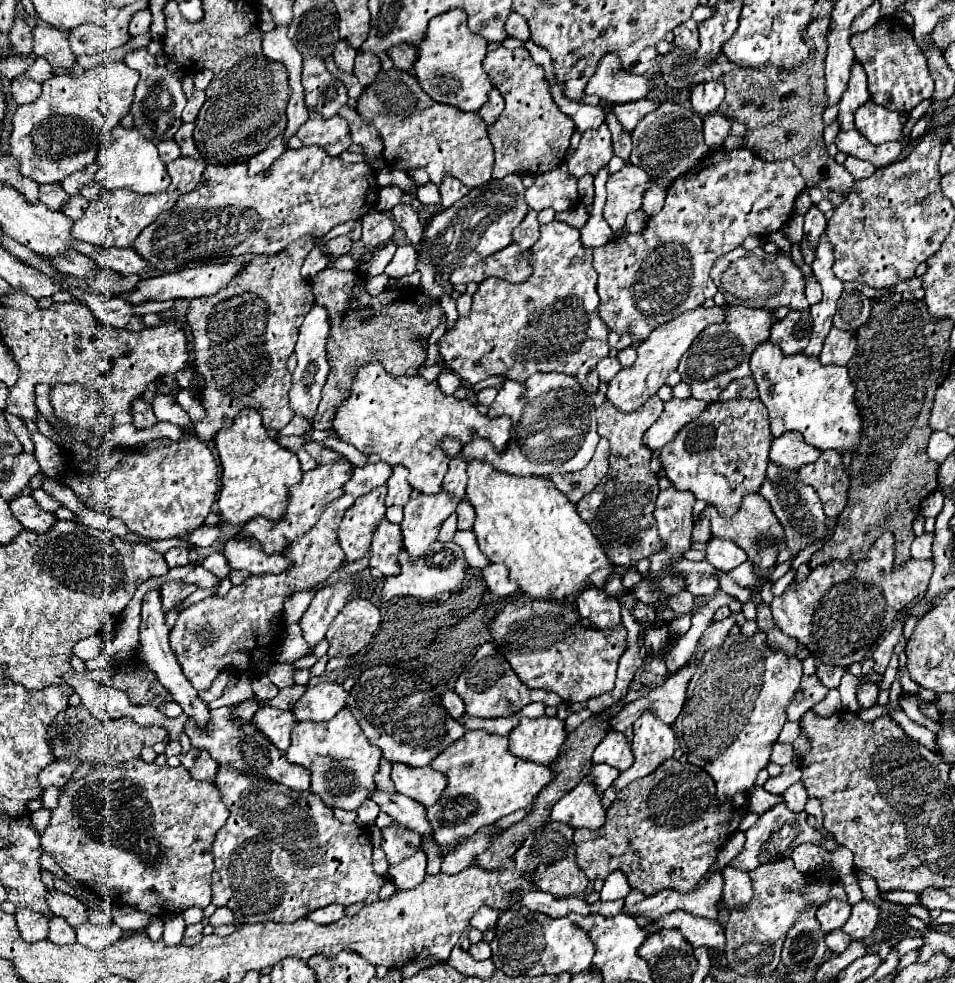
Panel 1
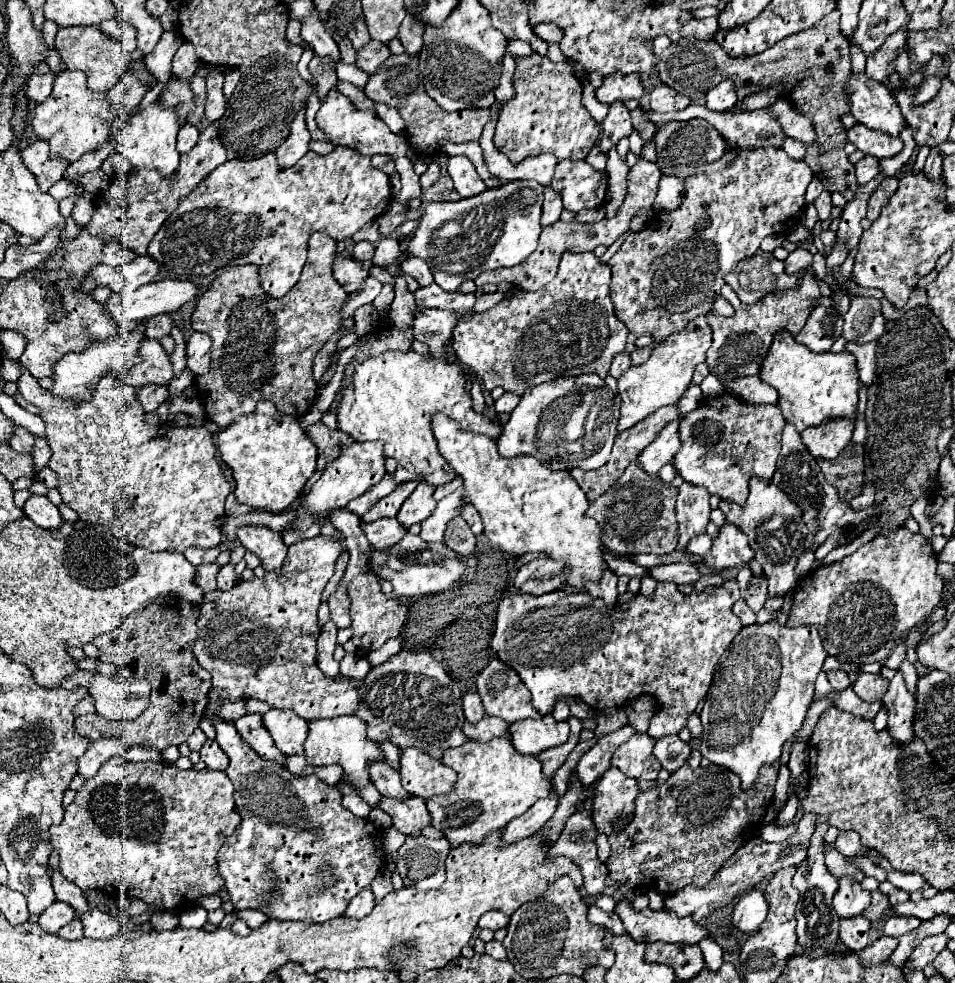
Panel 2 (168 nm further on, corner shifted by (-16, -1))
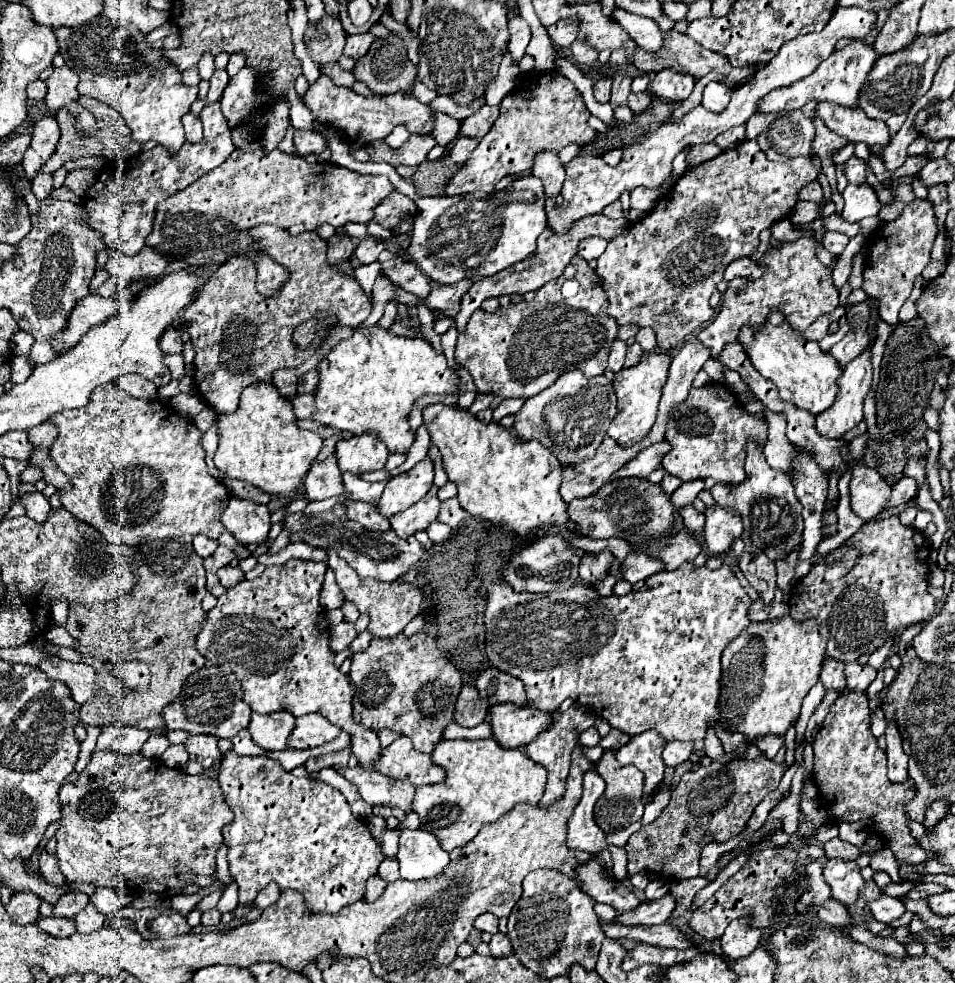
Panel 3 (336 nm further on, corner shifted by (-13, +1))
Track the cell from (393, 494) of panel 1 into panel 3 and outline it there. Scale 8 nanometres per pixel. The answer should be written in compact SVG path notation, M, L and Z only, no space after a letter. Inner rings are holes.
M433 486L429 494L425 494L417 504L389 518L391 530L395 530L395 534L405 540L415 532L425 530L437 518L437 512L439 512L439 498L437 498L437 488Z

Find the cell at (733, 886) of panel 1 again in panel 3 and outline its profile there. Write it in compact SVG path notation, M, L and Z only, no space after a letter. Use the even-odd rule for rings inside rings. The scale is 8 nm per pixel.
M745 918L733 920L721 936L723 956L727 958L727 962L735 962L743 956L749 956L759 946L761 938L763 932L757 928L749 928L749 924L745 924Z

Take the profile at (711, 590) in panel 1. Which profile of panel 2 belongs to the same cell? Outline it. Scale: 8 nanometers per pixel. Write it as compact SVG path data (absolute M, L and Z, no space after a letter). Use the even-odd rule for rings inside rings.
M666 564L666 566L650 568L650 576L658 582L668 580L674 584L694 586L700 580L700 570L694 564Z

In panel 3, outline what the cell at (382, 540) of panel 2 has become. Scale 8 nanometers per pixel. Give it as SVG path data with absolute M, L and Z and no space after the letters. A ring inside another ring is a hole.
M345 500L345 514L349 520L357 520L361 526L375 530L375 532L385 532L389 530L389 520L377 510L375 504L367 502L357 502L357 500Z

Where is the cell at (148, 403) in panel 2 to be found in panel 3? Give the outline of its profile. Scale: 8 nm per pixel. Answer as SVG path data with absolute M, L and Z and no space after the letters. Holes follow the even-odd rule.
M127 374L127 376L119 376L115 380L115 384L127 392L133 398L141 398L141 400L157 400L157 386L149 380L145 380L141 374Z

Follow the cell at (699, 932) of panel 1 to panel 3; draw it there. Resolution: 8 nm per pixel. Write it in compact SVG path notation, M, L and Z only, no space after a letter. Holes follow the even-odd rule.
M591 858L589 864L579 864L577 882L581 890L589 894L593 900L615 906L617 914L629 912L639 904L637 896L629 892L629 888L623 886L621 882L615 882L611 874L607 874L595 858Z

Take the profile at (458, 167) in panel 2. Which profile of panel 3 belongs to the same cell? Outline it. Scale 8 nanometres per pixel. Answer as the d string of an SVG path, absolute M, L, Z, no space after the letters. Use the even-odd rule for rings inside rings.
M461 136L457 142L455 142L455 146L451 148L451 152L449 152L449 156L451 156L451 160L455 160L457 164L465 164L467 162L467 158L469 158L469 154L475 150L475 146L479 144L479 140L477 138L469 138L469 136Z

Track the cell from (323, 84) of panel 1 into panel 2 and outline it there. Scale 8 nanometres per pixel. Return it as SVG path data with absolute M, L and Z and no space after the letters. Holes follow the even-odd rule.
M316 10L304 18L300 36L306 40L306 44L314 50L316 56L320 56L320 58L328 56L332 66L336 68L336 64L340 62L340 50L338 50L336 42L332 40L332 36L324 30L324 24L316 18Z

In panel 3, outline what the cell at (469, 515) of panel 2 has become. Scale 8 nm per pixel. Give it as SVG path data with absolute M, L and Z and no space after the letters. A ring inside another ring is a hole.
M451 498L451 500L441 502L441 512L439 512L439 516L437 516L439 522L443 522L443 524L447 524L447 526L457 526L457 524L461 524L465 518L467 518L467 512L459 506L459 500L457 500L457 498Z

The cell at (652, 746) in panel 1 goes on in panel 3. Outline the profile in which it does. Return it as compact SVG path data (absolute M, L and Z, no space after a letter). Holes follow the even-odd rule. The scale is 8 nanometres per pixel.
M673 740L673 742L669 742L665 746L663 760L665 760L667 766L679 766L679 764L689 760L691 752L693 752L693 742L677 742L677 740Z

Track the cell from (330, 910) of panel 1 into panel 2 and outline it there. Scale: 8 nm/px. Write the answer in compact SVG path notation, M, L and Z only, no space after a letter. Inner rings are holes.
M364 890L364 892L360 892L356 898L352 898L352 902L348 904L344 916L346 916L346 918L356 918L356 920L360 920L360 918L368 916L368 912L372 912L372 908L374 908L372 890Z

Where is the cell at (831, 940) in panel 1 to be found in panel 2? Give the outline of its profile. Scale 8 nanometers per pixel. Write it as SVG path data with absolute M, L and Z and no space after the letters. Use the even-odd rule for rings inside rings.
M842 918L840 920L840 940L848 950L860 952L868 944L870 924L866 918Z

